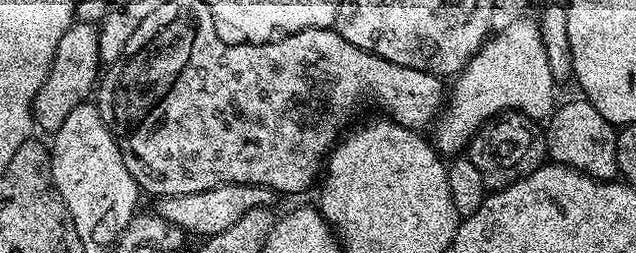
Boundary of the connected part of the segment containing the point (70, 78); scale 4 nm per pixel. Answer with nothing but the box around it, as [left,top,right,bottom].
[32,21,101,135]

